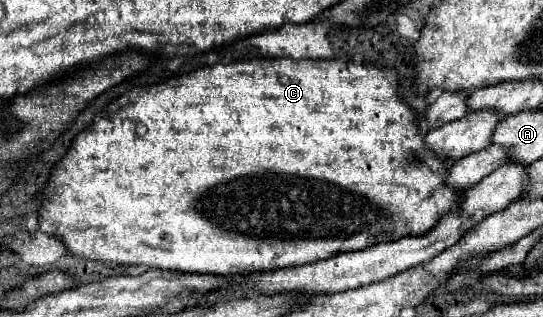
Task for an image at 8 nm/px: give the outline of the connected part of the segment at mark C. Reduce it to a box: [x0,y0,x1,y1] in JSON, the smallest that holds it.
[39,58,463,276]

